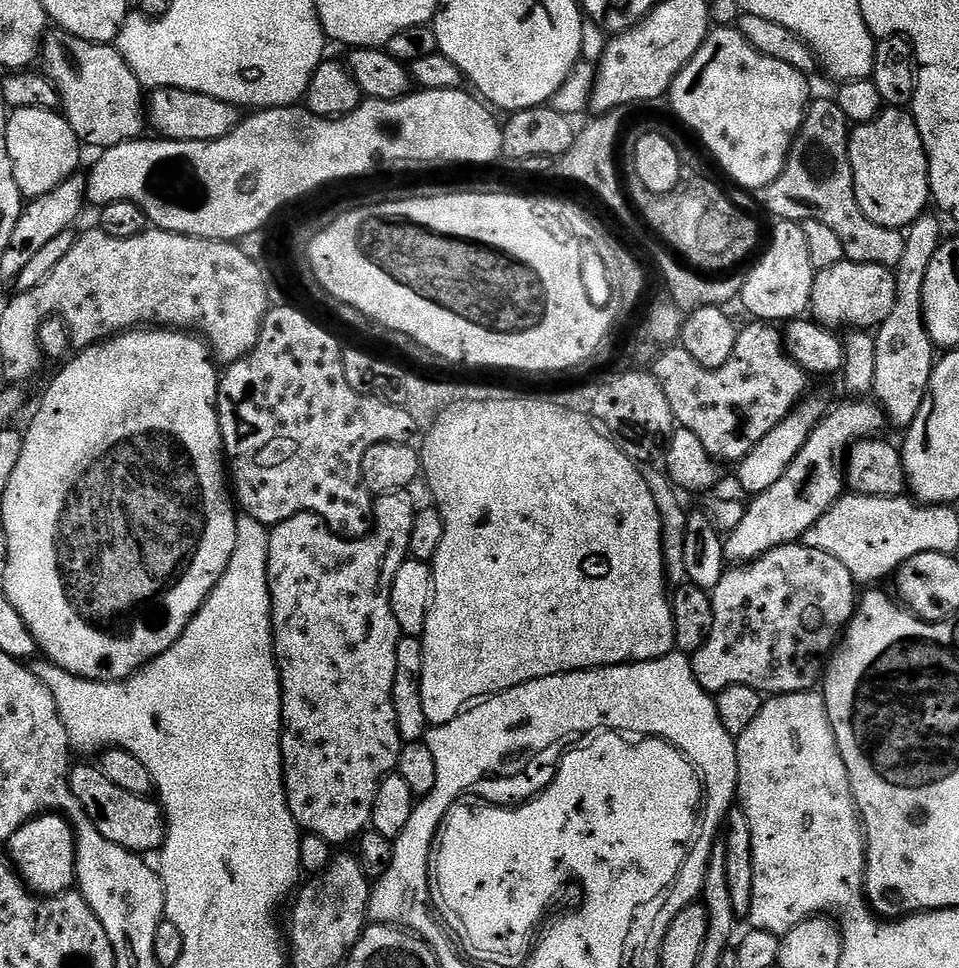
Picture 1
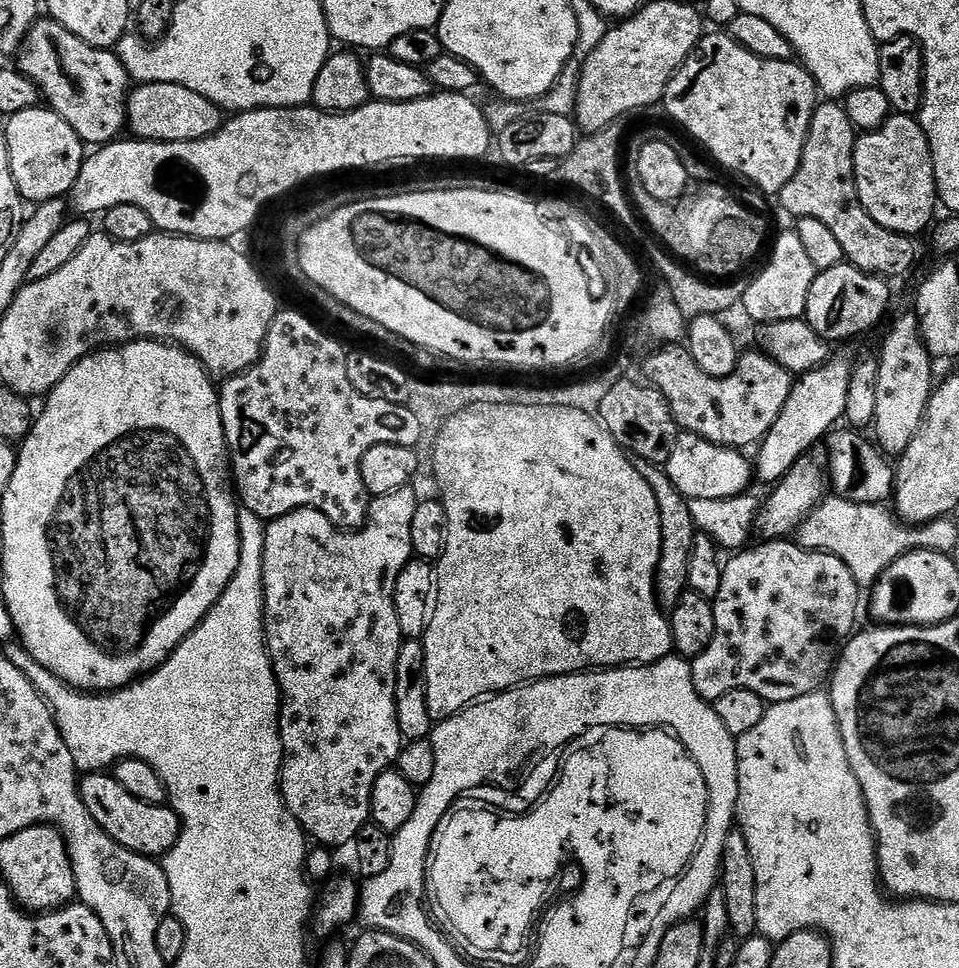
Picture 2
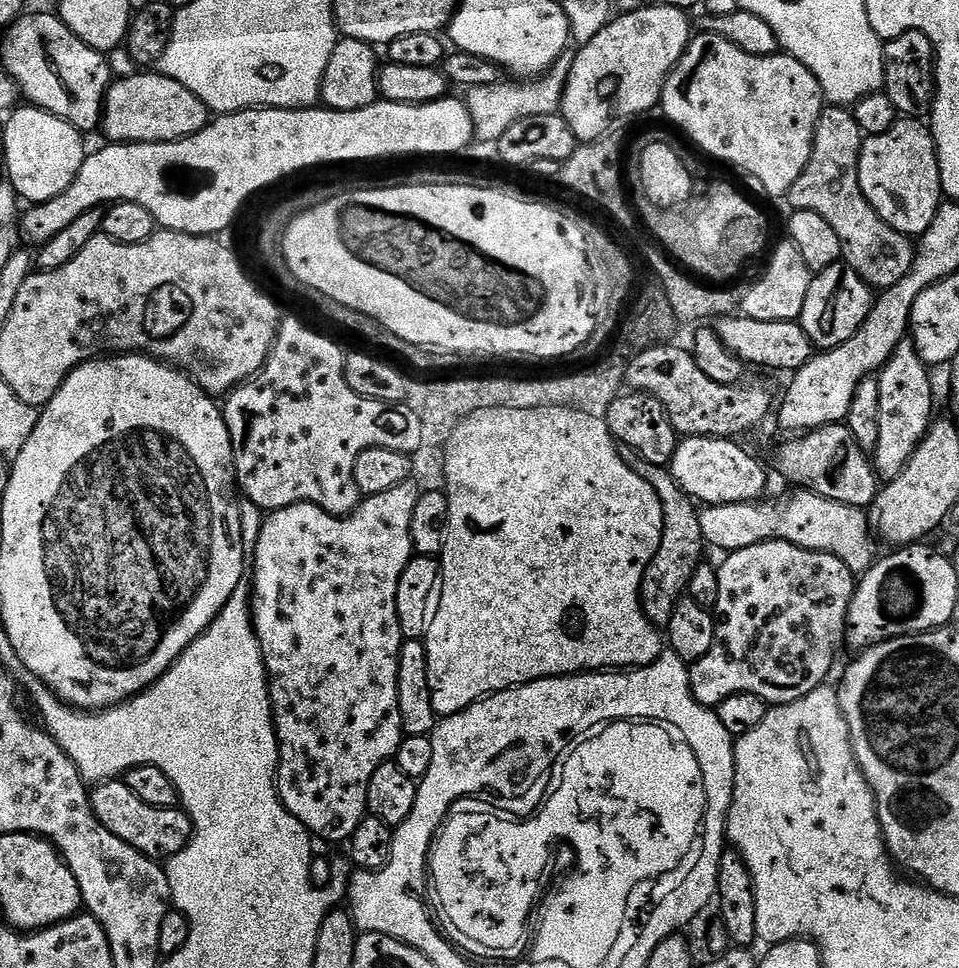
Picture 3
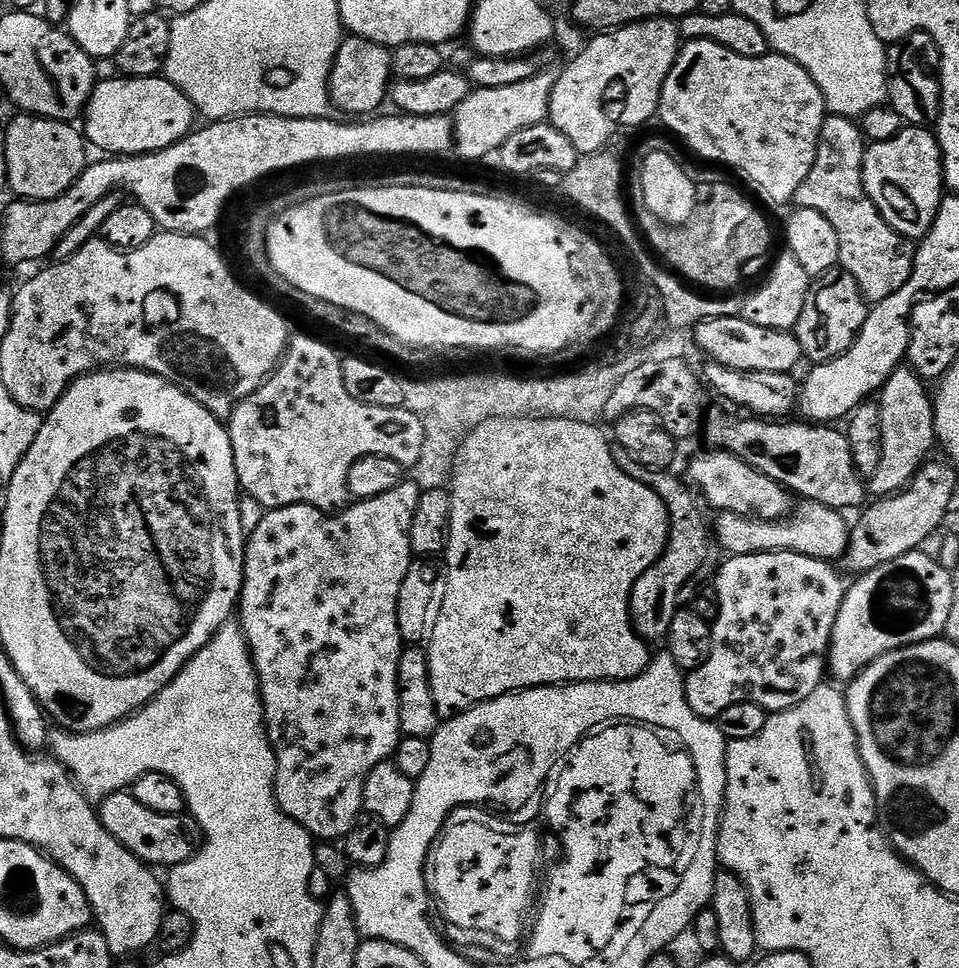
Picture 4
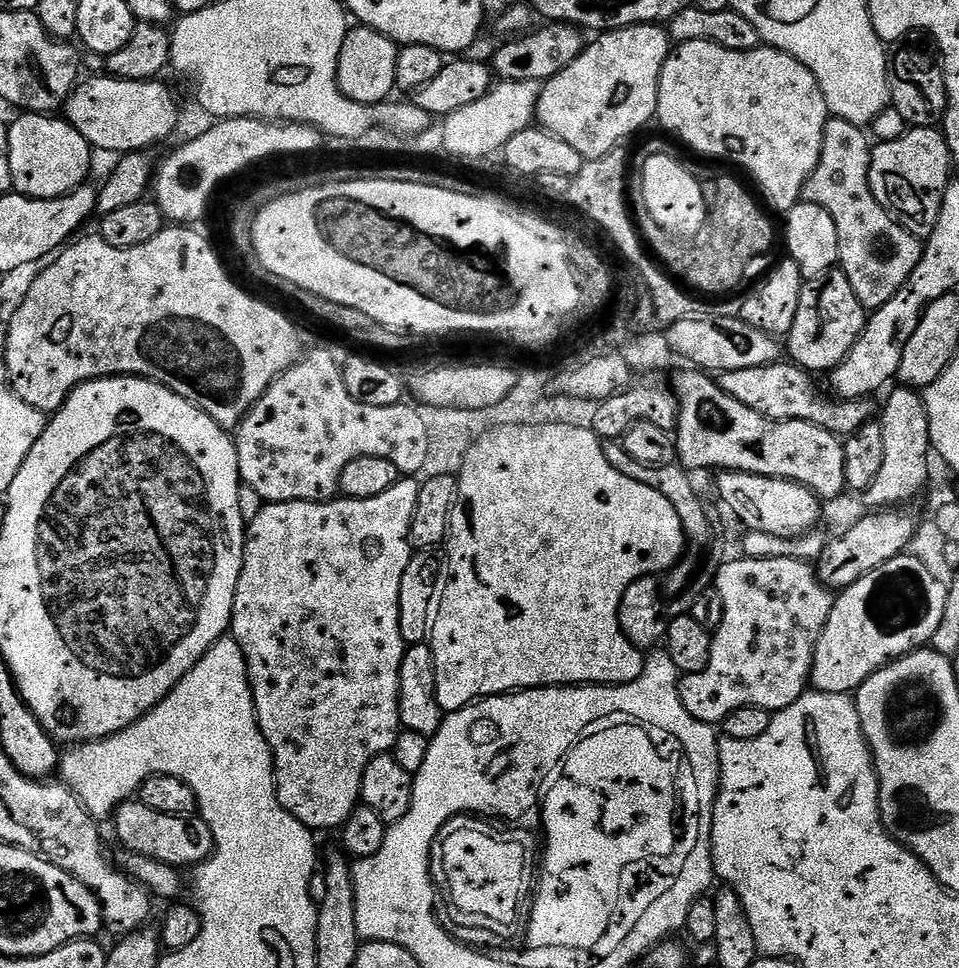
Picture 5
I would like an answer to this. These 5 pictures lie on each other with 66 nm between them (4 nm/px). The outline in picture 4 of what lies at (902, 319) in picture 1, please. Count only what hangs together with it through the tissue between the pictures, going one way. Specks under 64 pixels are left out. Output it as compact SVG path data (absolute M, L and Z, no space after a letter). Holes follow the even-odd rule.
M901 366L890 374L878 393L880 417L882 418L882 462L878 470L867 477L866 488L873 497L883 498L903 492L919 474L929 459L928 451L937 447L936 409L933 397L928 396L929 385L921 380L911 366Z

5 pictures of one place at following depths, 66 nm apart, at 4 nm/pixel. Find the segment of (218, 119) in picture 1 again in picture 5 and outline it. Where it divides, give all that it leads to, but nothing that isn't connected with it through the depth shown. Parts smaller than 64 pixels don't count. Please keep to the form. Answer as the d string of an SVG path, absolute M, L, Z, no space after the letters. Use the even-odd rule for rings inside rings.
M107 74L87 78L81 79L69 94L62 116L93 149L115 154L142 152L151 149L151 144L162 143L175 130L180 108L171 90L159 79L119 80Z

